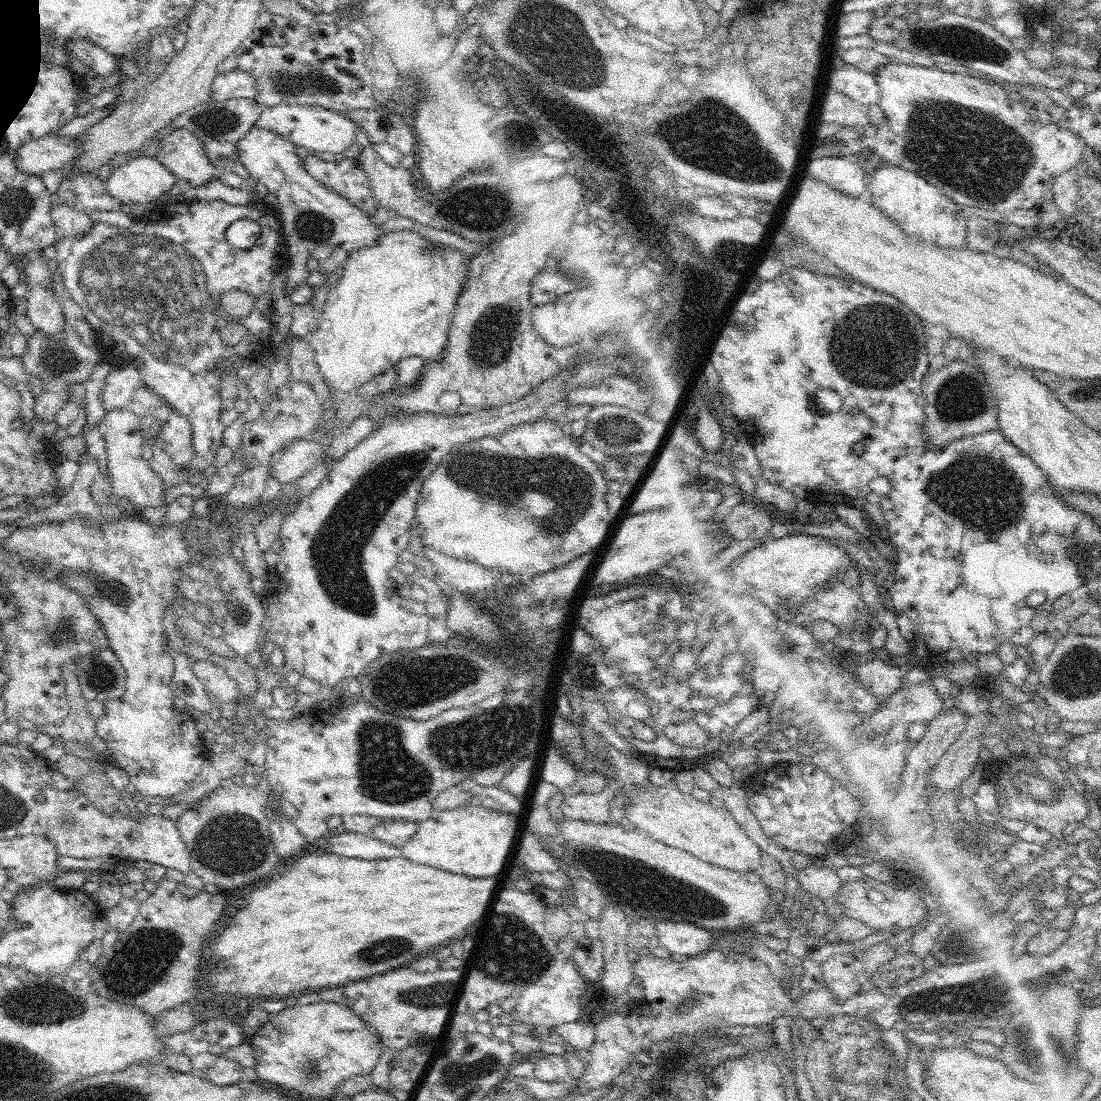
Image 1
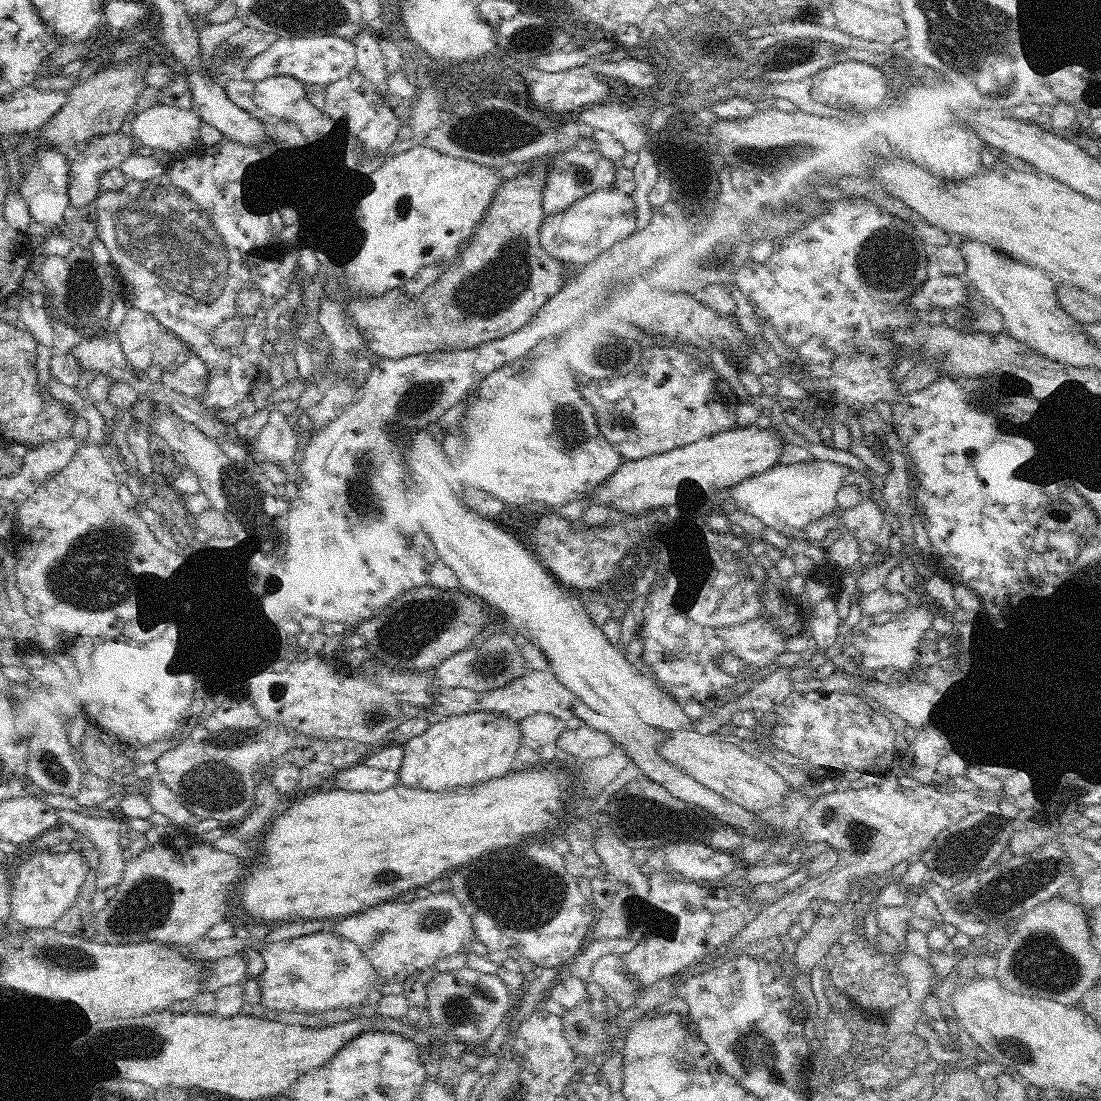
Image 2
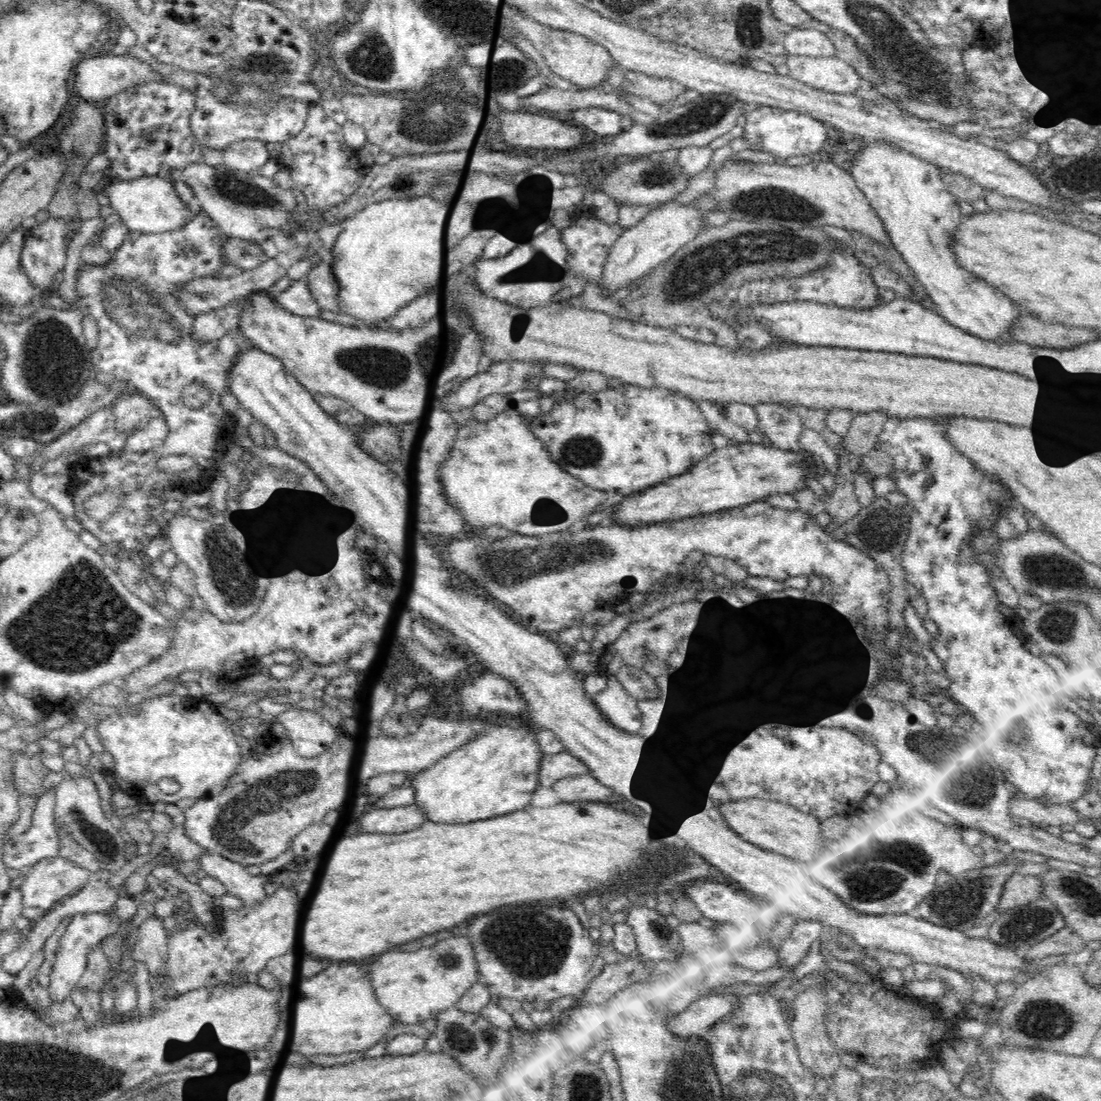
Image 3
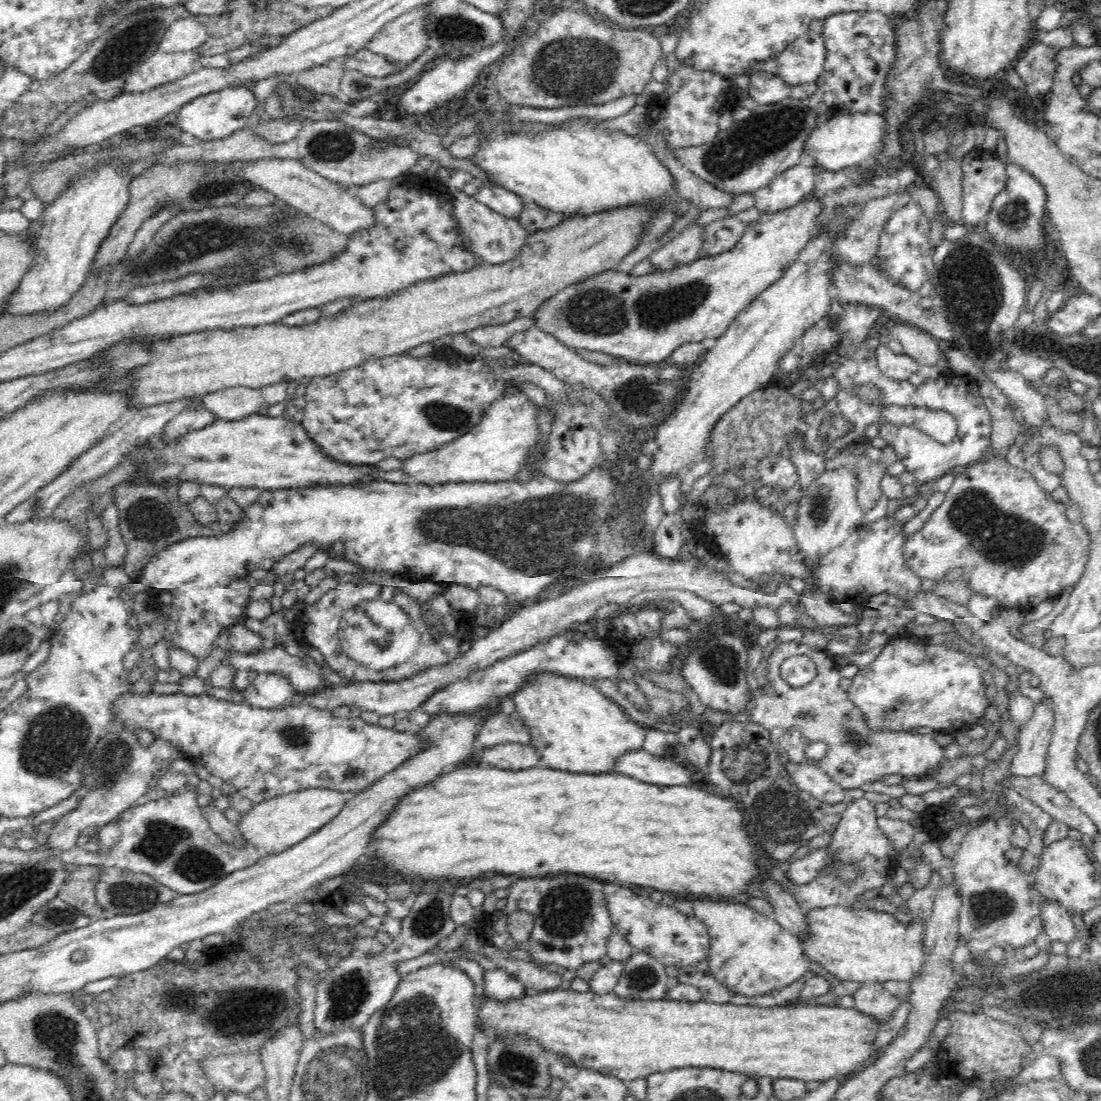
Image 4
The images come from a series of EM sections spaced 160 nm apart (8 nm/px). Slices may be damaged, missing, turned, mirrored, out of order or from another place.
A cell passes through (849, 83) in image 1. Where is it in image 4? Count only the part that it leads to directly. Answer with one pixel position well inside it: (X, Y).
(186, 34)

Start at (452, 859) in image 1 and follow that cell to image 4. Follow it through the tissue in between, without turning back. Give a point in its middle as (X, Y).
(577, 729)

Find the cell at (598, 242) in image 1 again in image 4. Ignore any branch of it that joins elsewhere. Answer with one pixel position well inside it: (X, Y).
(498, 198)

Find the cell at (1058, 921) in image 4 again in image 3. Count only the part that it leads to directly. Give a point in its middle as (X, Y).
(86, 931)

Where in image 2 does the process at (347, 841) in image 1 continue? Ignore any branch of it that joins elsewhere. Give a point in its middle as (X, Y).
(363, 778)

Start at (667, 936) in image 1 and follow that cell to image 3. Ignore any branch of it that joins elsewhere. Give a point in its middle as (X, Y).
(716, 902)

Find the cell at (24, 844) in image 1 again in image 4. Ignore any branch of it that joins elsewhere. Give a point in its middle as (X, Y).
(1058, 806)

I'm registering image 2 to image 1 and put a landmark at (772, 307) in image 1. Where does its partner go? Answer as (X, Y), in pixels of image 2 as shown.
(786, 226)

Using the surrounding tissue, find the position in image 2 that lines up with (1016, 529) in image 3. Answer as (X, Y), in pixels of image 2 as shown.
(1042, 498)

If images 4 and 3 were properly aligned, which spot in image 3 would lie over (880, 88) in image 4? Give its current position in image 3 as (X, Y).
(133, 162)

